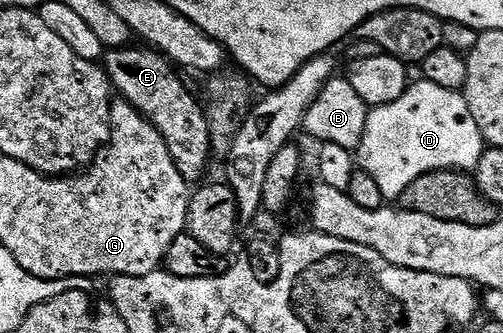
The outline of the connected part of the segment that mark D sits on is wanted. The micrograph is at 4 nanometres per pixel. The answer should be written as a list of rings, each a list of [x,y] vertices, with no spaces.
[[[420,78],[418,82],[409,83],[406,94],[386,106],[371,109],[366,120],[366,134],[358,149],[358,164],[374,182],[378,182],[385,201],[399,201],[400,196],[422,174],[427,172],[446,172],[459,170],[471,173],[478,166],[485,150],[484,135],[478,130],[478,122],[474,122],[474,114],[470,114],[470,106],[463,92],[446,90],[442,86],[434,86],[434,82]]]

